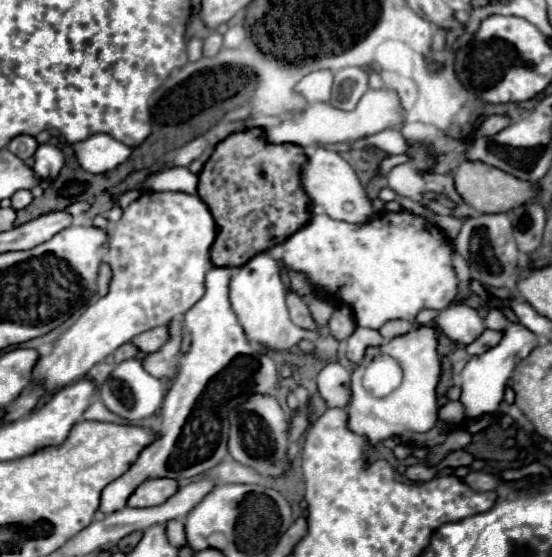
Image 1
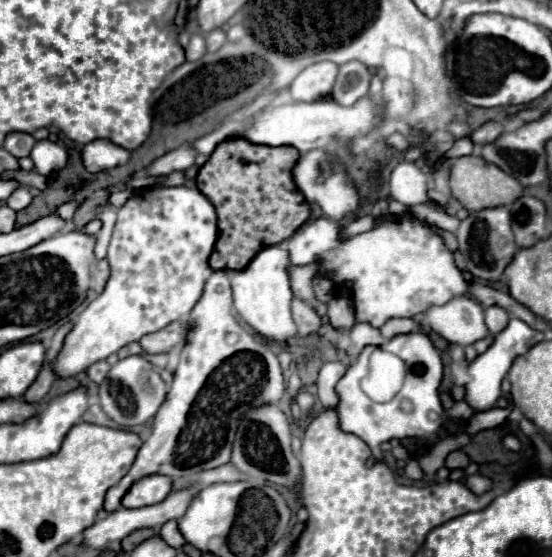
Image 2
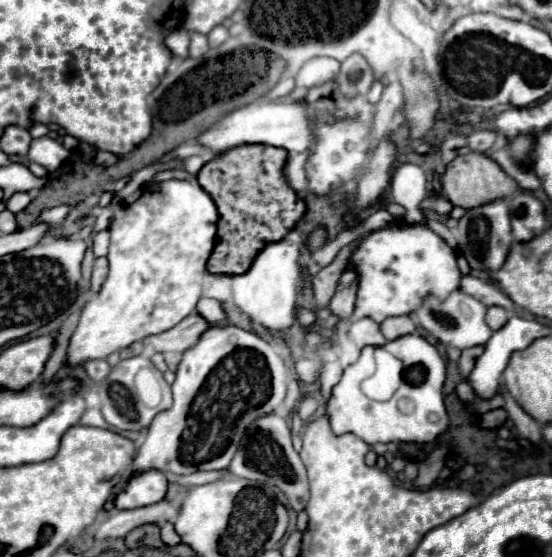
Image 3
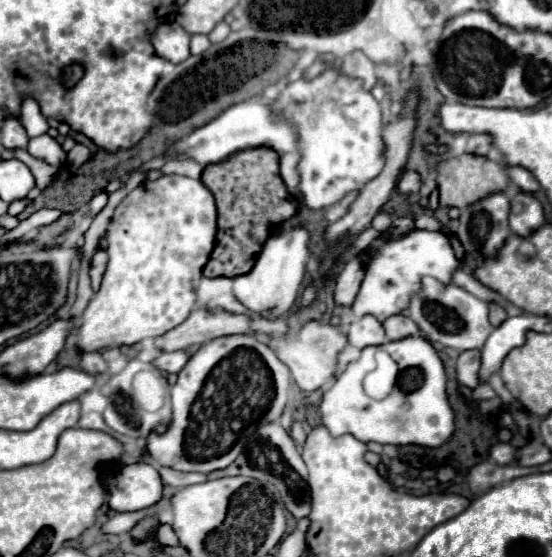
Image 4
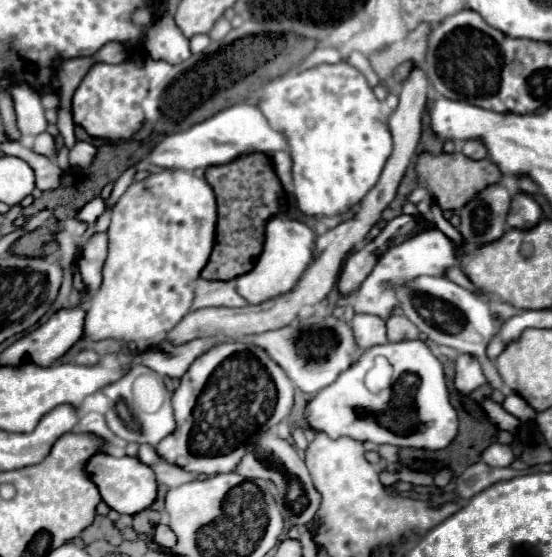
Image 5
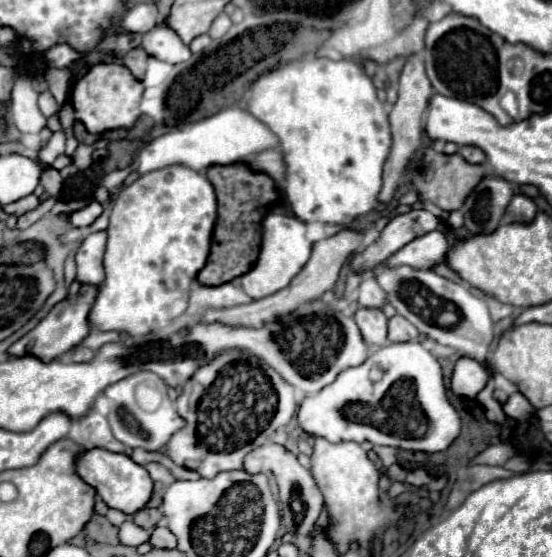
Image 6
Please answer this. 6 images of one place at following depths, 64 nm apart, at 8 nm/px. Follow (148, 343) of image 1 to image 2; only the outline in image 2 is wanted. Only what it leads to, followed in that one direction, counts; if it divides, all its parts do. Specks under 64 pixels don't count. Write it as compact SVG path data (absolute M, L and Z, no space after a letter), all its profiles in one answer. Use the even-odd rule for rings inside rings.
M172 322L158 332L142 336L138 342L148 354L162 354L162 352L170 352L172 348L180 346L184 338L186 338L186 326L180 322Z

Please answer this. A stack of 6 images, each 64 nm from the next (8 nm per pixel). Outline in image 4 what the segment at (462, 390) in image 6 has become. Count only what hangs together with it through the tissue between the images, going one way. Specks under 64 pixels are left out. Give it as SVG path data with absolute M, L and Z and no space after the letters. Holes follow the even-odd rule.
M466 350L458 356L456 362L456 372L458 372L458 382L470 388L478 386L478 370L480 370L480 352L478 350Z

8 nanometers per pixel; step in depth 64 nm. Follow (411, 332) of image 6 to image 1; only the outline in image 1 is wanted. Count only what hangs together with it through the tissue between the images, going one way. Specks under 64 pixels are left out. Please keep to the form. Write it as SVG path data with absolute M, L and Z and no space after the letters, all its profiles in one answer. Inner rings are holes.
M390 320L390 322L386 322L378 332L380 332L386 340L392 340L392 338L396 338L396 336L408 334L412 328L414 328L414 324L410 324L410 322L406 322L406 320Z

